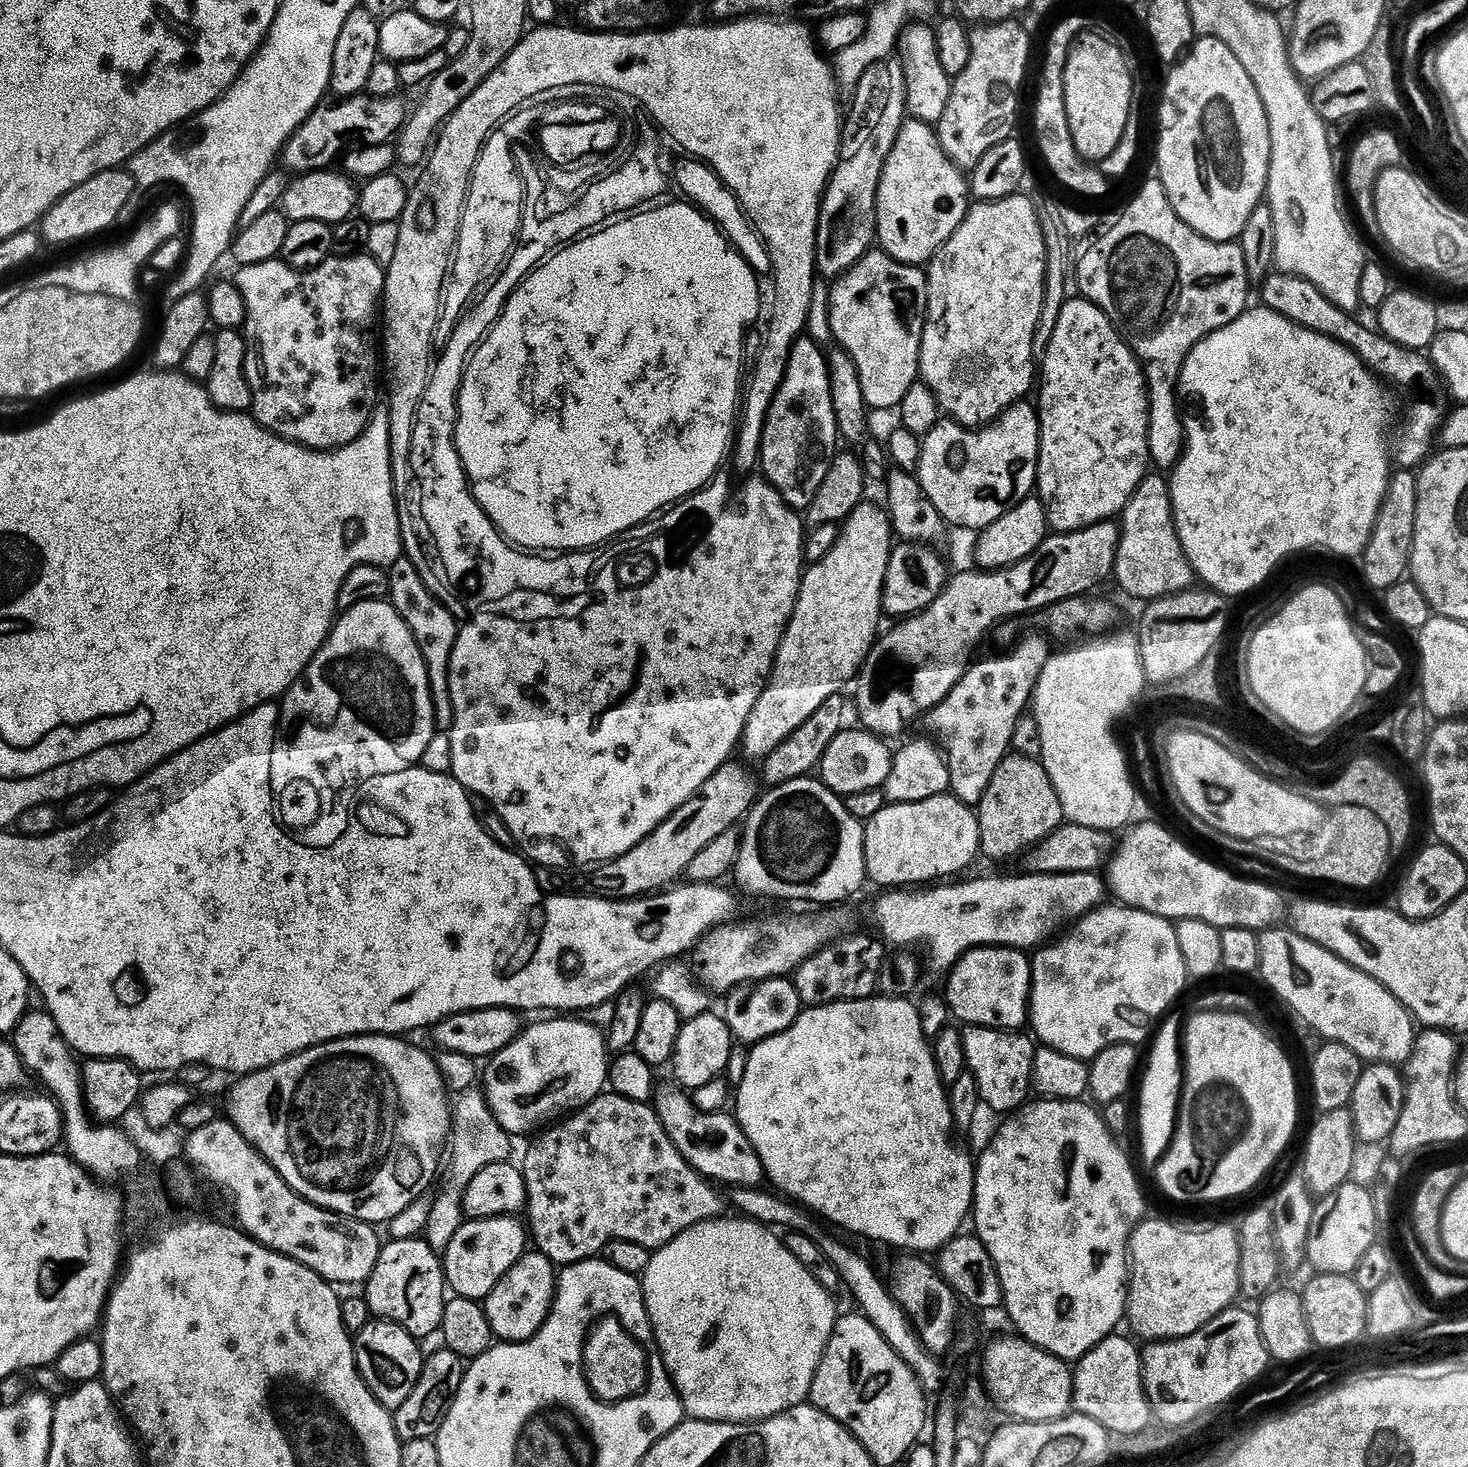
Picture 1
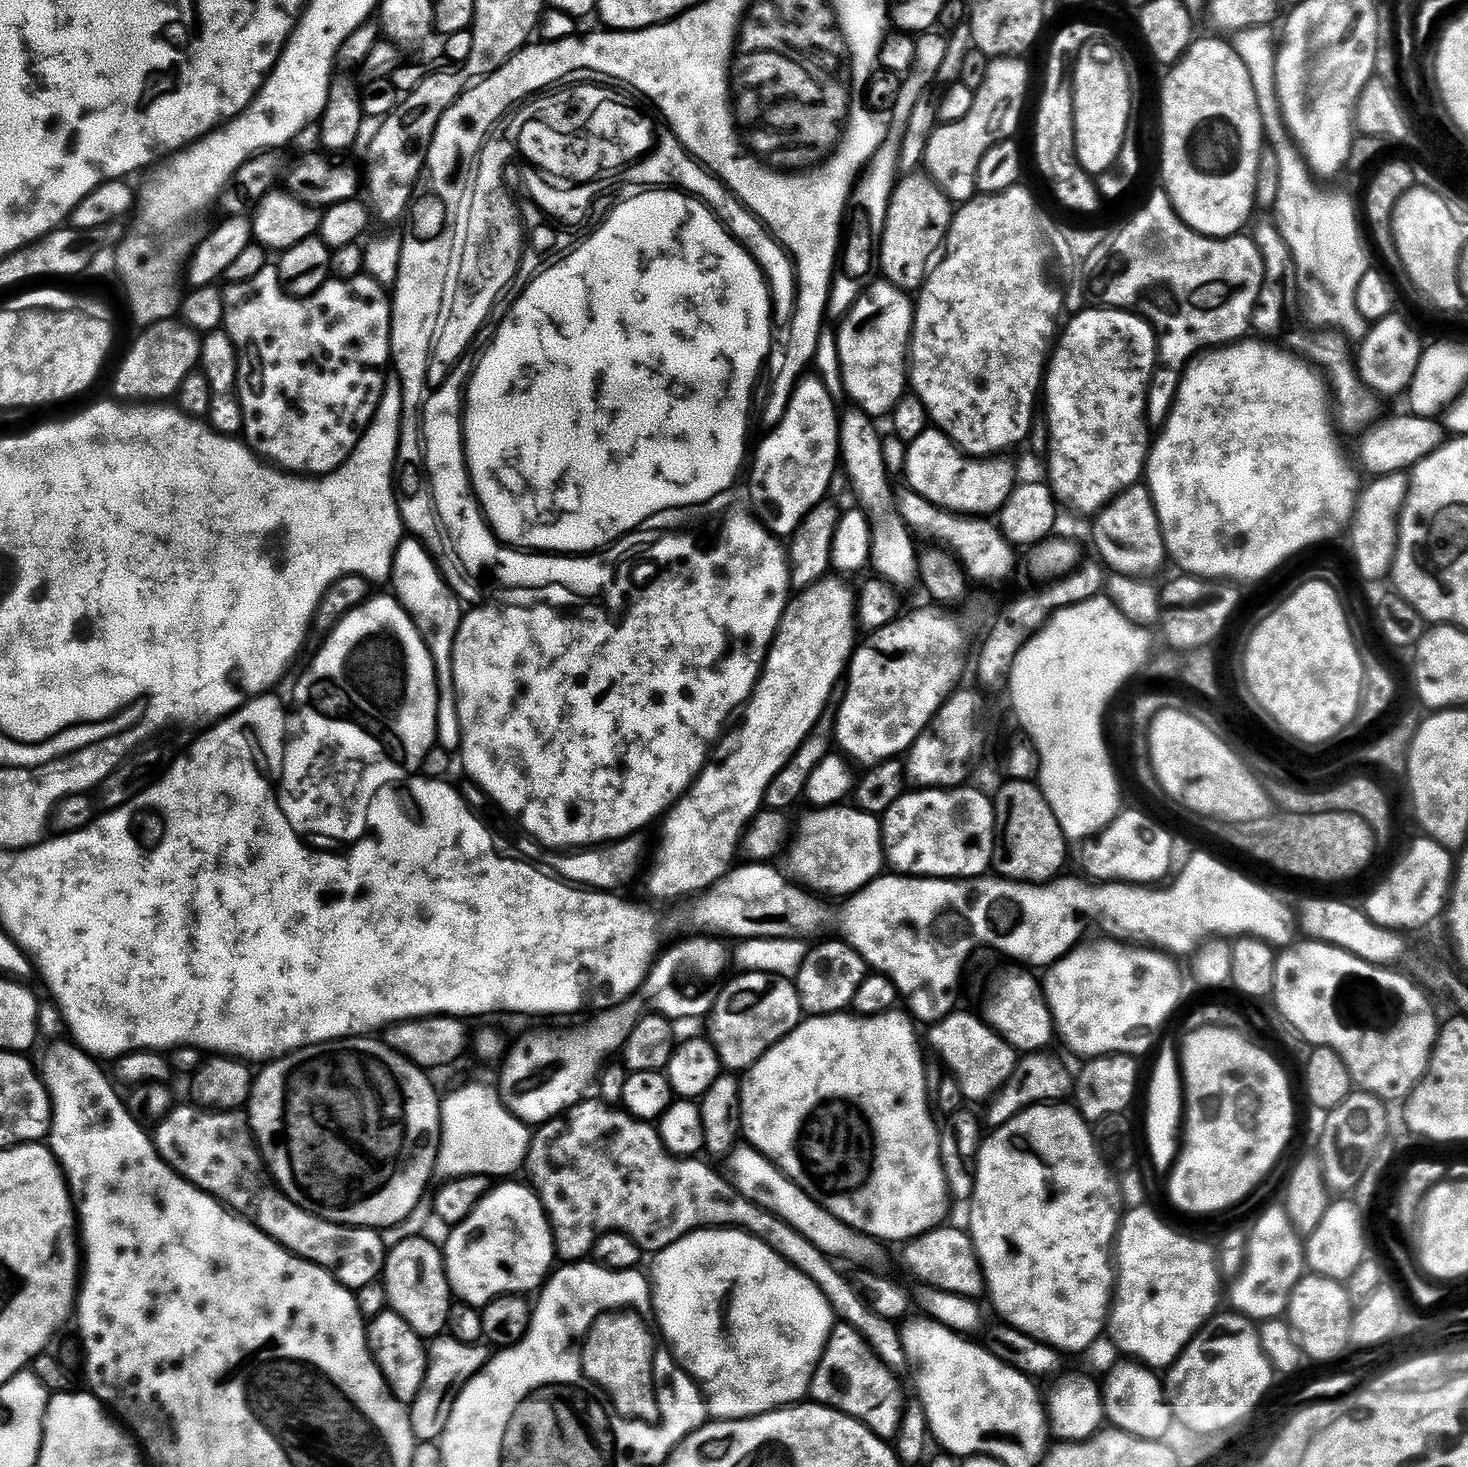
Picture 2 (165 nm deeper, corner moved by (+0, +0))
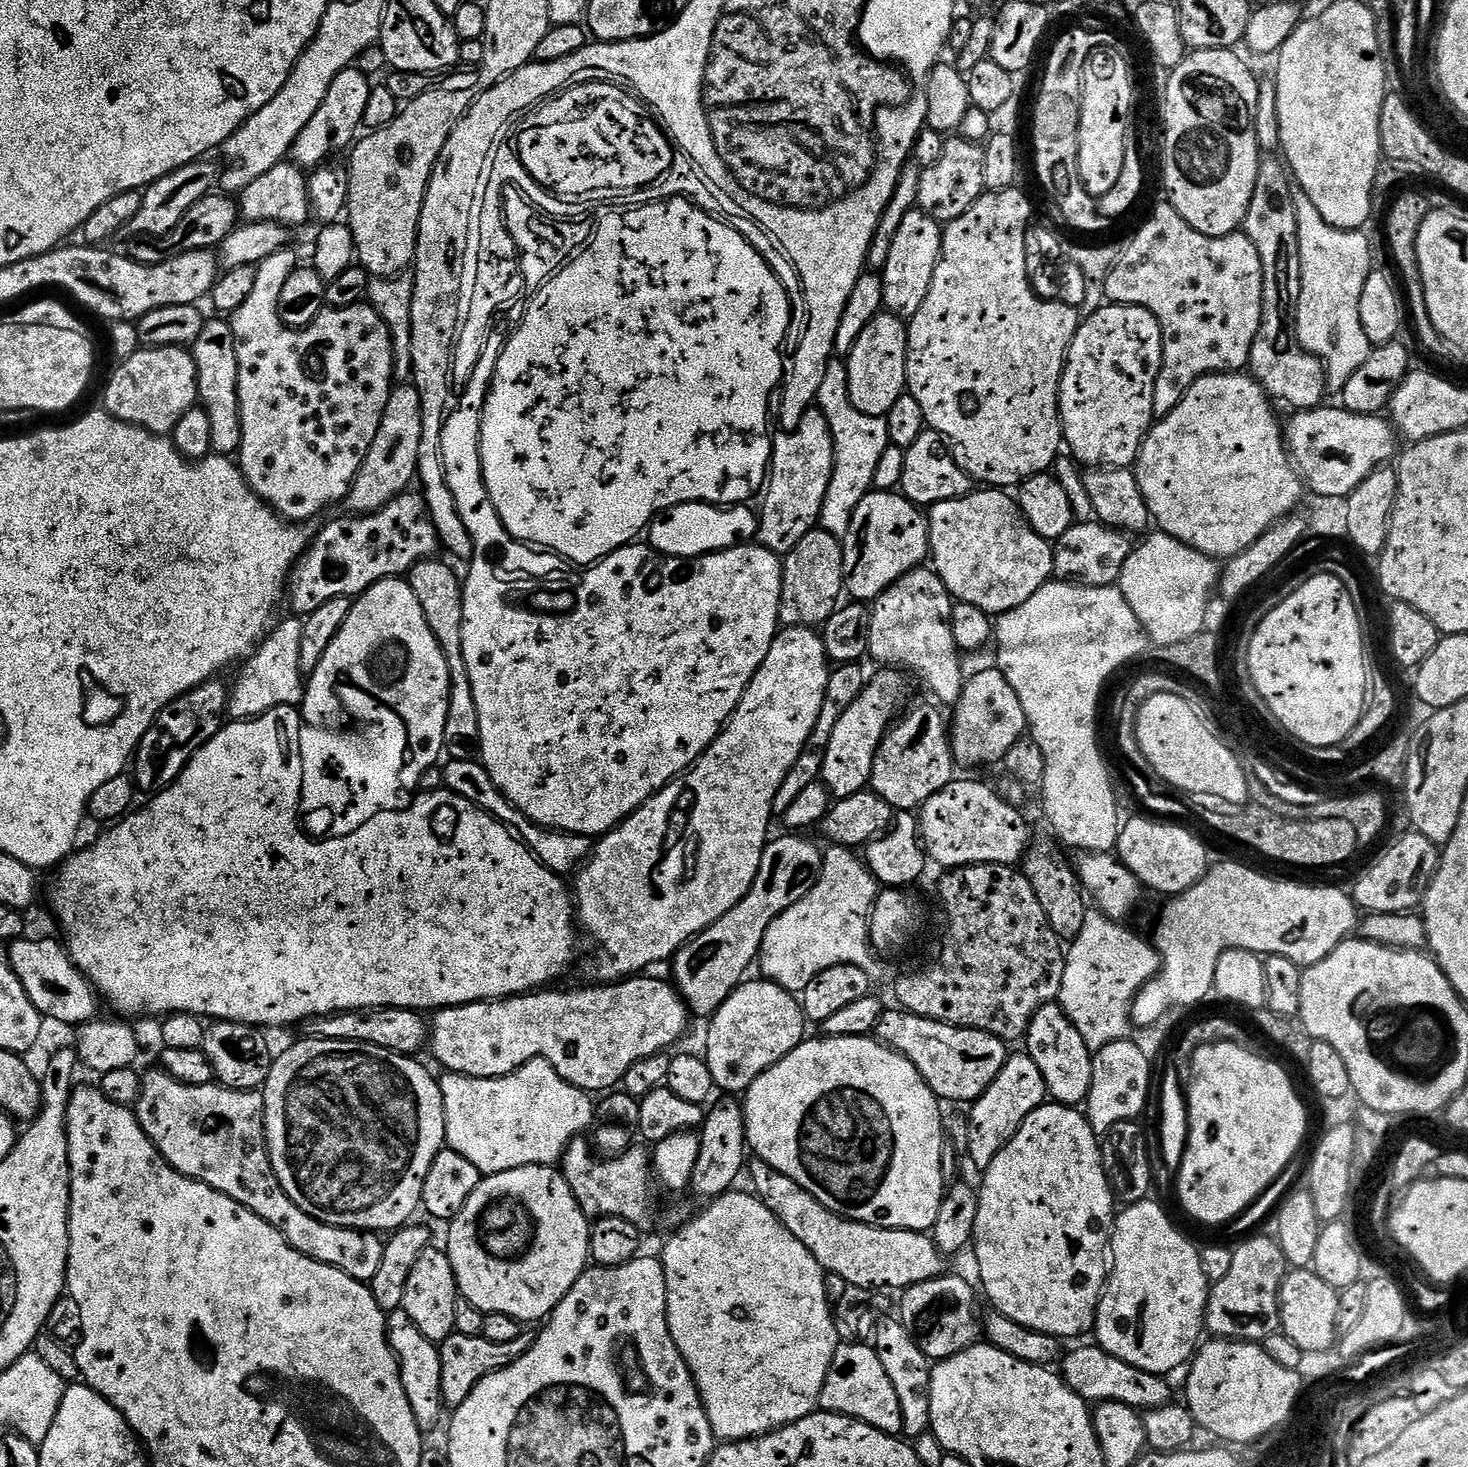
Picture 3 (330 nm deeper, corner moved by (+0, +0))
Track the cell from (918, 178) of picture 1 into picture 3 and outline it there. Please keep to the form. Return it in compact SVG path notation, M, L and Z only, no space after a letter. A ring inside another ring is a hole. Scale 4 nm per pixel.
M913 210L906 214L906 218L902 218L902 226L898 226L898 234L894 234L894 242L882 270L884 308L893 316L910 318L918 314L922 302L926 302L930 282L934 282L934 270L940 261L943 241L944 228L933 216Z

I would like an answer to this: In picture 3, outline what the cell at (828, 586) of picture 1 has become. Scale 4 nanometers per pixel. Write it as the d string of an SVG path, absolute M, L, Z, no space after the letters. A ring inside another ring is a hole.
M781 627L776 633L776 641L770 646L770 654L762 662L762 666L754 674L754 678L746 686L734 714L724 725L716 741L713 742L687 772L676 777L660 792L655 792L638 810L634 810L621 822L617 828L604 833L595 841L592 855L584 861L582 867L575 873L576 888L574 884L574 904L578 909L578 924L596 939L601 948L600 957L596 960L596 976L600 982L619 982L643 973L651 964L660 964L671 961L679 950L688 941L693 940L699 932L704 932L722 914L734 910L738 902L750 890L754 878L758 874L758 866L762 862L764 846L770 839L768 823L774 819L772 803L778 794L778 786L786 778L788 771L798 762L798 758L809 747L812 731L816 728L818 714L822 714L824 699L828 693L828 677L830 675L830 661L826 654L823 635L816 628L786 628Z

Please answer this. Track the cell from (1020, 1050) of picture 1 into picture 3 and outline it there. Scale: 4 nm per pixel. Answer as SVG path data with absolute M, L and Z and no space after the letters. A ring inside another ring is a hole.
M885 1010L876 1026L875 1039L900 1052L922 1074L930 1090L941 1101L977 1100L998 1078L998 1070L1007 1062L1010 1048L994 1034L973 1028L955 1028L903 1010Z

